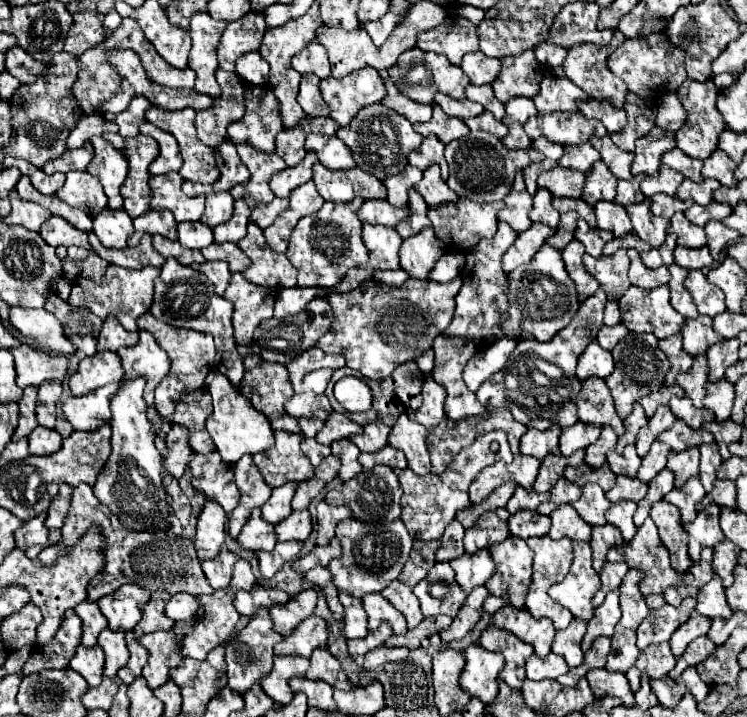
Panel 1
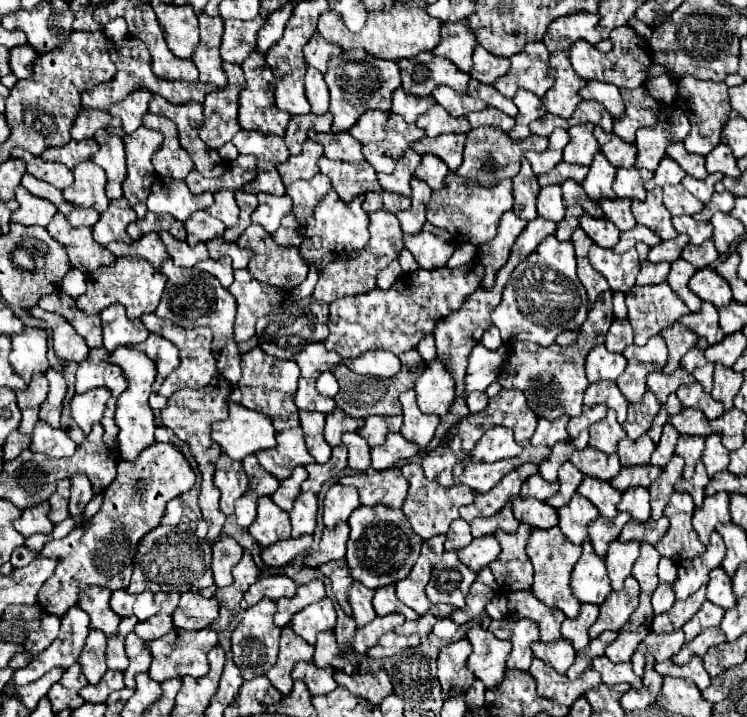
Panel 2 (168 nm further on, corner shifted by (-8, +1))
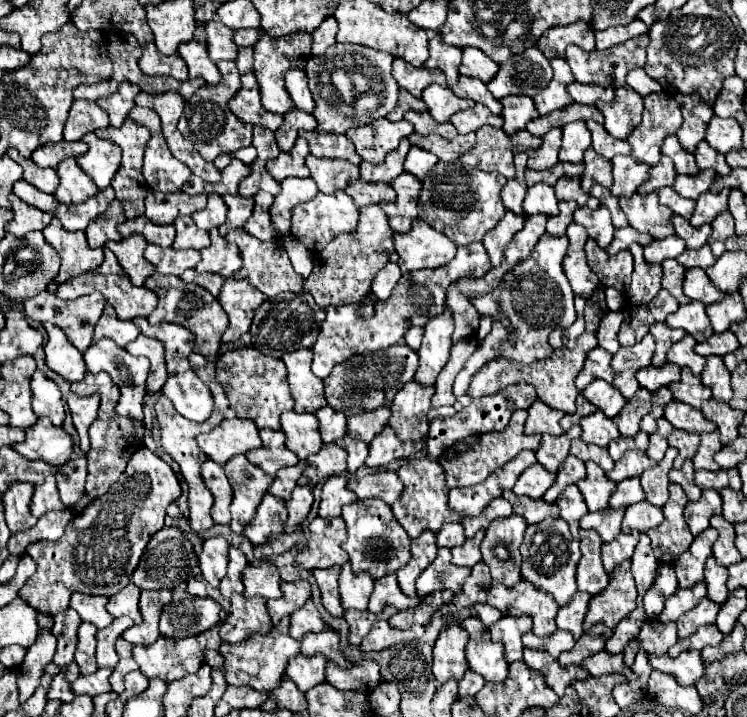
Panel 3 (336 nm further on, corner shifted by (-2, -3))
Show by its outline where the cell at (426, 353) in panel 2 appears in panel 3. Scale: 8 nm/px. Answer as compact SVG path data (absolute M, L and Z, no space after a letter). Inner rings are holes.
M411 328L409 332L407 332L407 336L405 336L405 342L407 342L407 346L411 348L411 350L419 350L421 348L421 338L423 338L423 328Z

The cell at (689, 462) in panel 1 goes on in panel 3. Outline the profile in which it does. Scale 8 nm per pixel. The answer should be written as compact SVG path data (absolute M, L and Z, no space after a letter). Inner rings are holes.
M673 430L673 434L669 436L669 446L673 446L673 448L679 450L679 454L677 454L677 458L675 458L675 468L679 470L681 464L683 464L687 458L693 458L693 456L695 456L695 450L699 448L699 436L689 434L689 432Z

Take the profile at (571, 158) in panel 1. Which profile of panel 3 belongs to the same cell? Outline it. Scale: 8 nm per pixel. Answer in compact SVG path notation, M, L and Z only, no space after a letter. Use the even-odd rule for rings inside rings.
M583 120L563 126L563 146L559 150L559 162L579 164L583 162L583 152L591 146L591 132Z

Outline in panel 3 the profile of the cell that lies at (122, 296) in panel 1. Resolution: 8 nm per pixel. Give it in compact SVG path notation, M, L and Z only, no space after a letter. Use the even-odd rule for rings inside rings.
M103 248L105 250L105 260L103 264L95 270L95 272L85 272L83 276L75 276L71 280L67 280L59 290L57 290L57 296L59 298L65 298L65 300L73 300L73 298L79 298L83 294L89 294L89 292L101 292L107 300L107 304L111 304L117 312L117 316L121 320L133 320L137 316L149 316L153 310L155 310L155 304L157 304L157 296L155 292L151 292L149 288L145 286L135 286L129 276L123 272L121 264L117 262L117 256L109 250L109 248Z

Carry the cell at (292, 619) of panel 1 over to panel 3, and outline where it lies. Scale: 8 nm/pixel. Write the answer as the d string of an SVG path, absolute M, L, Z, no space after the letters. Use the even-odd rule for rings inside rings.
M307 580L283 582L283 598L267 600L267 608L269 608L269 616L271 616L273 626L279 624L279 620L285 614L293 614L295 610L299 610L309 598L311 598L311 586Z

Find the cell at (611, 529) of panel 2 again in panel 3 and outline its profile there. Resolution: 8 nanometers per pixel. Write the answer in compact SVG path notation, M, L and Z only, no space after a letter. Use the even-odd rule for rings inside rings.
M607 508L607 512L589 512L581 518L581 528L583 530L595 530L603 542L611 542L619 532L621 532L621 522L623 522L625 510L617 508Z

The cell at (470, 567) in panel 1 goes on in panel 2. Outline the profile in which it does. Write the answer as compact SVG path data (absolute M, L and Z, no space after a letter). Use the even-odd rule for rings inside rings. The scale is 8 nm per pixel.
M481 536L473 538L473 542L457 552L459 560L469 566L471 570L479 572L483 566L489 566L493 560L497 560L501 548L495 540L495 536Z

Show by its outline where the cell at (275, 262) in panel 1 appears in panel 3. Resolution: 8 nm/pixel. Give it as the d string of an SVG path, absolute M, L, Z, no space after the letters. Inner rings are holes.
M243 228L229 232L227 240L233 242L235 246L239 246L241 258L243 258L243 266L239 268L239 272L235 272L235 276L239 276L239 280L247 280L249 284L253 284L257 290L261 290L265 296L273 298L283 290L291 290L291 292L303 292L303 276L297 274L291 266L291 260L283 248L281 242L271 240L271 242L261 242L255 236L247 234Z

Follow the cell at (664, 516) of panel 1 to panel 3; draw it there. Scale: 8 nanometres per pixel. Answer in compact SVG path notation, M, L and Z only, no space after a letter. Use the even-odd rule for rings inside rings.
M669 484L669 500L663 506L665 520L655 530L647 532L651 538L653 554L661 564L673 564L689 546L691 546L691 532L687 520L683 516L683 508L687 504L687 496L679 484Z

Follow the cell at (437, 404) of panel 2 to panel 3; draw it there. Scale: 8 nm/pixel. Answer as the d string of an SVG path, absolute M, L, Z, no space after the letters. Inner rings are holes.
M443 312L443 316L435 316L435 320L427 322L423 344L419 348L419 368L415 374L415 382L429 388L435 386L439 372L445 368L451 350L451 312Z

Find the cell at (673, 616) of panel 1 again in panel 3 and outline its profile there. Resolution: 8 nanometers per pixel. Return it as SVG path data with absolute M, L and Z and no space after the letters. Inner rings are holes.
M705 582L695 584L695 588L687 588L687 590L677 590L667 602L665 602L665 610L661 612L661 622L677 622L685 612L689 612L691 608L695 608L699 604L699 600L705 596Z

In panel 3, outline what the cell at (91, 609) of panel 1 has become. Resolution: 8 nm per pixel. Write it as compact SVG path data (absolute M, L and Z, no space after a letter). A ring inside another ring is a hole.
M75 592L71 596L69 606L81 616L83 622L91 622L97 628L107 628L113 622L113 616L105 610L107 600L109 600L107 596L89 596L89 594Z

